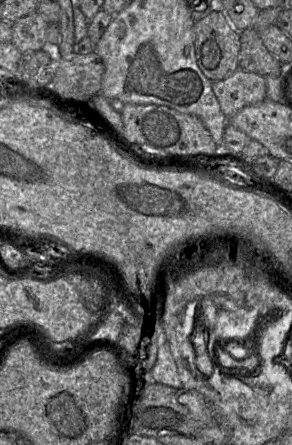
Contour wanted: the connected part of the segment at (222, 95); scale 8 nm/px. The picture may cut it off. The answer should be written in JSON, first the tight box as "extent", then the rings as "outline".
{"extent":[212,68,266,118],"outline":[[[240,68],[230,77],[213,82],[212,89],[227,118],[266,98],[265,77]]]}

